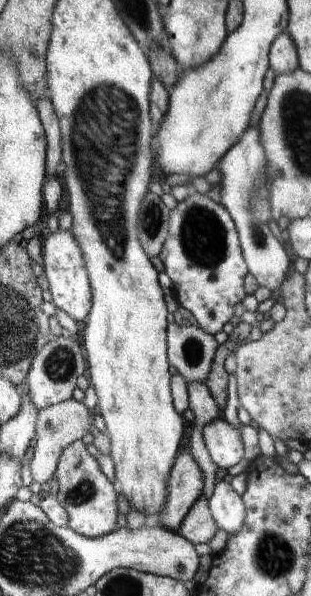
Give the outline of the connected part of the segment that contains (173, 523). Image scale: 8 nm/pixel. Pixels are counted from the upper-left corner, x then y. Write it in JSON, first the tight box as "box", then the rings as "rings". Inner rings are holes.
{"box":[156,449,203,531],"rings":[[[185,449],[175,461],[174,471],[169,479],[170,497],[167,500],[163,513],[159,513],[156,521],[165,529],[178,531],[182,521],[190,513],[191,505],[197,503],[203,483],[201,471],[191,457],[190,449]]]}

